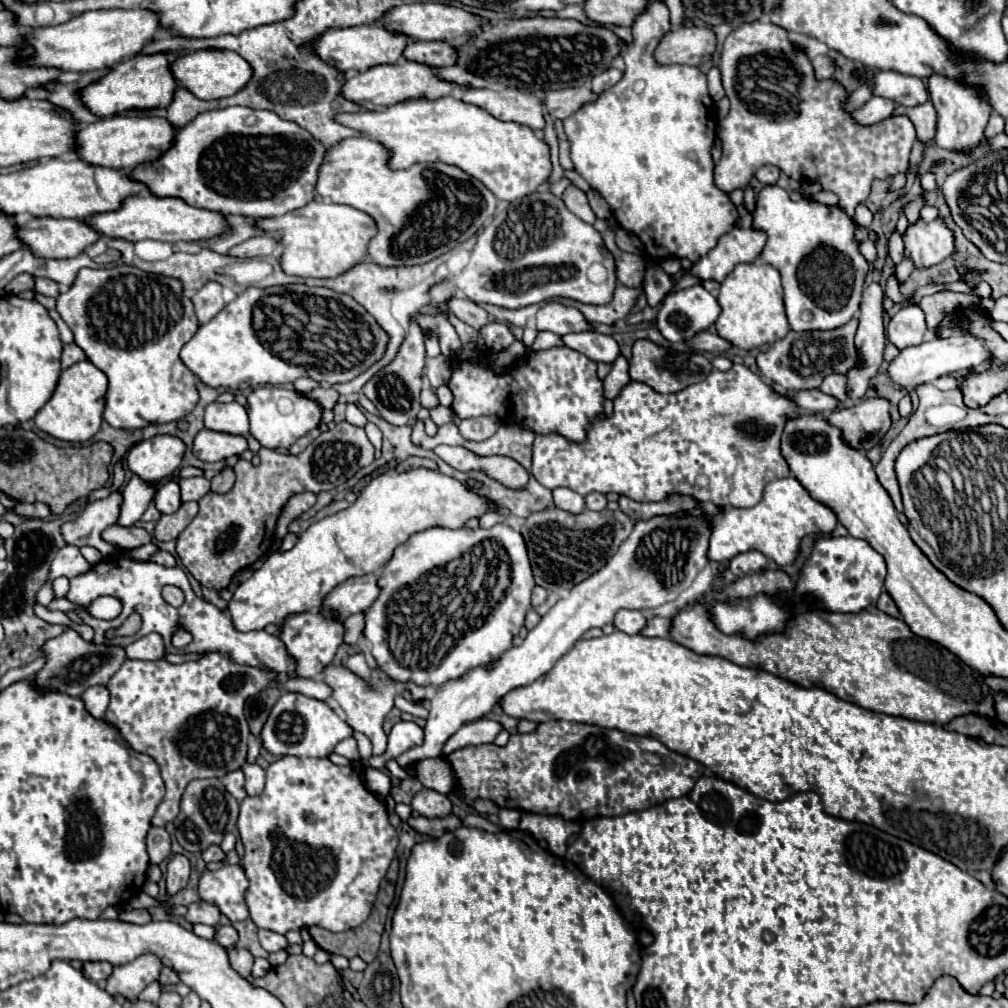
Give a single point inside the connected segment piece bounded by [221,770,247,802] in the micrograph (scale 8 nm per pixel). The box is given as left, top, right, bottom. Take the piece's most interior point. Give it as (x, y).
(234, 781)

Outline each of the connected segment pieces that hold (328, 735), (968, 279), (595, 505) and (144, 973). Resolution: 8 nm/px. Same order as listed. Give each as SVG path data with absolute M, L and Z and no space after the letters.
M283 694L277 700L277 704L271 708L271 714L261 730L261 742L263 742L263 748L273 756L327 758L333 752L333 748L341 740L349 738L351 734L353 734L353 728L347 722L343 722L325 702L305 698L303 694Z
M959 264L959 266L955 266L955 270L957 270L957 274L959 274L959 280L961 282L965 282L969 288L977 288L977 284L983 280L981 276L983 276L983 272L981 270L973 270L973 268L969 268L969 266L963 266L963 264Z
M597 492L587 494L585 502L587 502L589 510L605 510L607 508L607 498L603 494L597 494Z
M145 954L123 966L113 966L105 990L113 996L123 996L129 1000L133 996L139 996L147 984L155 982L159 978L159 972L161 962L157 962L153 954Z

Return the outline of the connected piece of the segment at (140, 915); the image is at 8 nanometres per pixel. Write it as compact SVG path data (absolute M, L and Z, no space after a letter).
M121 910L119 920L131 922L131 924L145 924L151 920L151 916L147 910Z

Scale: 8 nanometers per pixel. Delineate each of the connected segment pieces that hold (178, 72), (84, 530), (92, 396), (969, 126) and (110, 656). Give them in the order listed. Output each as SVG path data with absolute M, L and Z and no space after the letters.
M195 50L195 52L185 52L179 54L171 64L169 70L175 78L175 82L181 88L187 88L191 94L195 94L201 100L213 100L213 98L227 98L229 94L235 94L249 82L249 64L239 56L229 50Z
M113 492L103 500L91 502L75 520L61 526L63 540L73 546L93 546L104 558L117 553L116 547L101 538L101 532L117 522L121 502L123 496L119 492Z
M89 360L77 362L71 368L61 372L59 384L51 396L51 400L37 412L35 426L65 442L85 442L93 438L103 422L103 408L105 408L105 392L107 392L107 376Z
M931 74L927 84L929 98L937 110L937 124L935 124L935 144L945 150L969 150L983 142L983 130L991 116L991 104L983 96L979 86L965 84L961 80L949 78L945 74Z
M73 628L65 630L57 638L47 640L41 646L41 652L45 656L45 666L33 676L33 682L41 694L43 692L61 692L61 694L69 694L69 696L81 696L89 686L105 686L109 682L109 678L127 660L123 646L85 642Z

